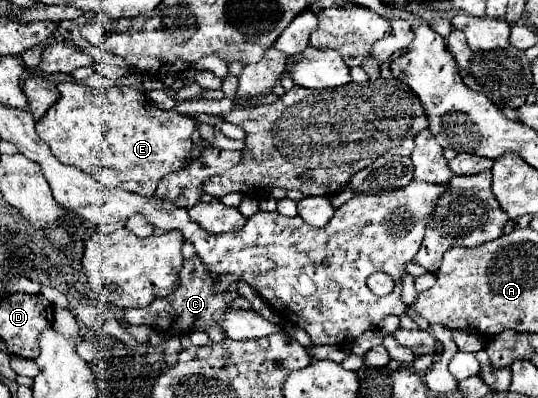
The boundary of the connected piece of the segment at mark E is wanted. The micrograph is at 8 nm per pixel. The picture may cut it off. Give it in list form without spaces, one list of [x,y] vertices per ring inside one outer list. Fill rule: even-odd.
[[[58,83],[60,99],[48,109],[48,113],[36,123],[36,131],[40,139],[50,147],[52,155],[60,159],[64,165],[74,165],[80,171],[94,177],[108,189],[124,189],[130,193],[152,197],[158,181],[180,169],[184,159],[190,155],[190,135],[196,127],[196,121],[188,115],[180,115],[174,109],[164,111],[148,101],[148,97],[132,87],[110,87],[110,89],[94,89],[84,83]]]

